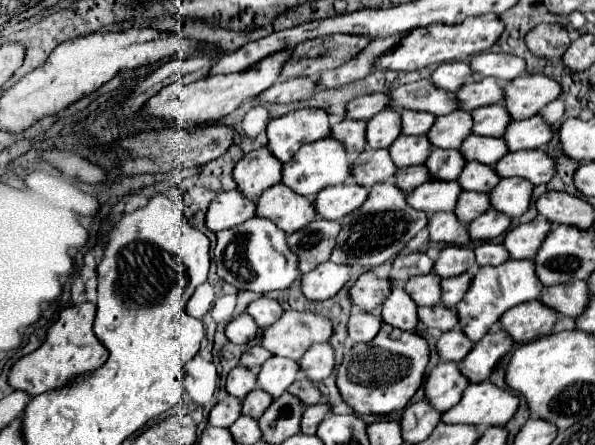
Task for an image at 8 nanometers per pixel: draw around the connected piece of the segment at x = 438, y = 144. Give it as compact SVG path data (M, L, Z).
M455 110L451 114L435 118L435 124L427 132L431 146L435 148L459 148L463 138L471 134L471 114Z

